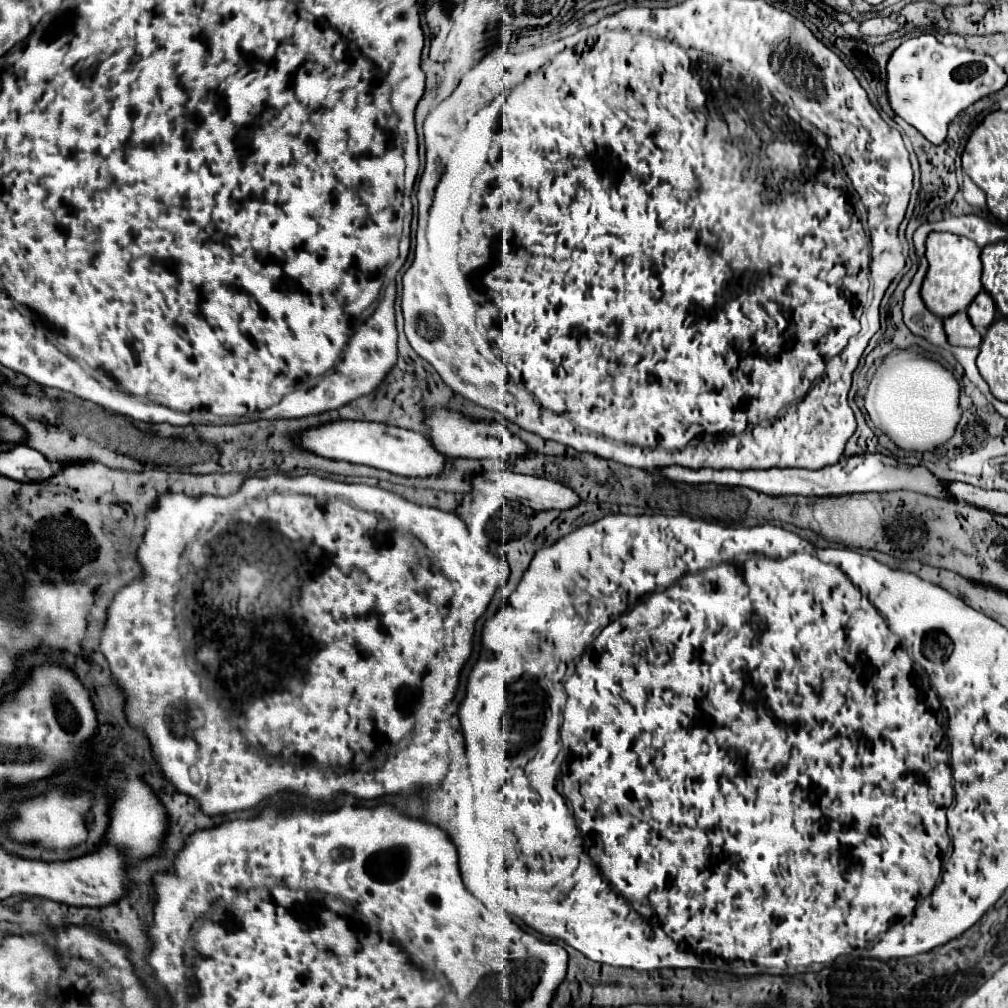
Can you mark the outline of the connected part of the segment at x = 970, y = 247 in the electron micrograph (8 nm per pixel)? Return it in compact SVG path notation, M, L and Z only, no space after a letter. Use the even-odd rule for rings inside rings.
M931 233L927 237L927 261L929 271L923 279L921 297L931 313L937 317L951 317L953 313L967 311L969 303L977 297L977 293L983 289L981 285L981 249L969 241L967 237L959 237L953 233Z

